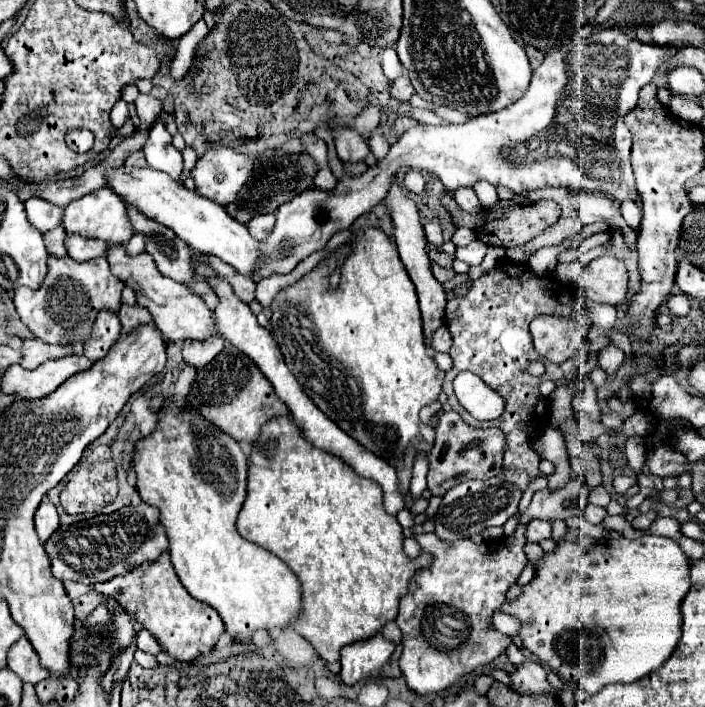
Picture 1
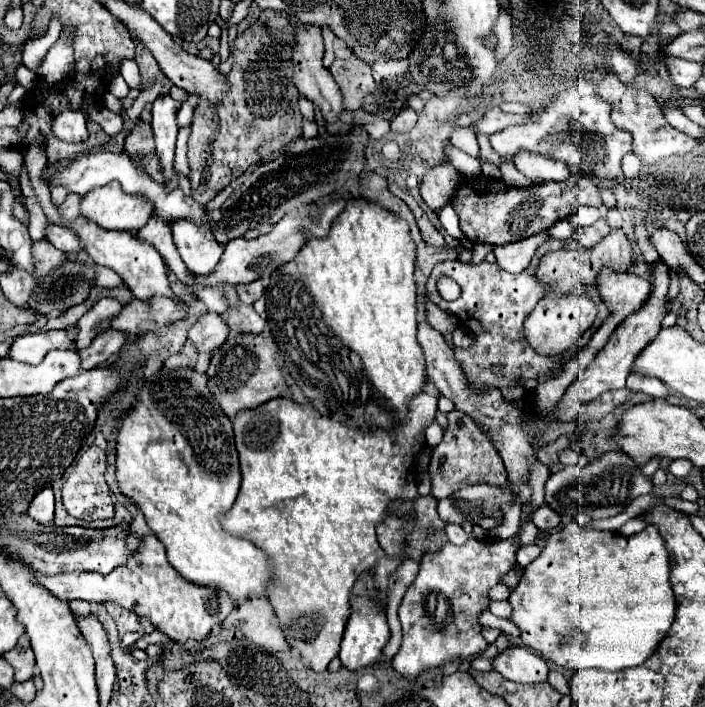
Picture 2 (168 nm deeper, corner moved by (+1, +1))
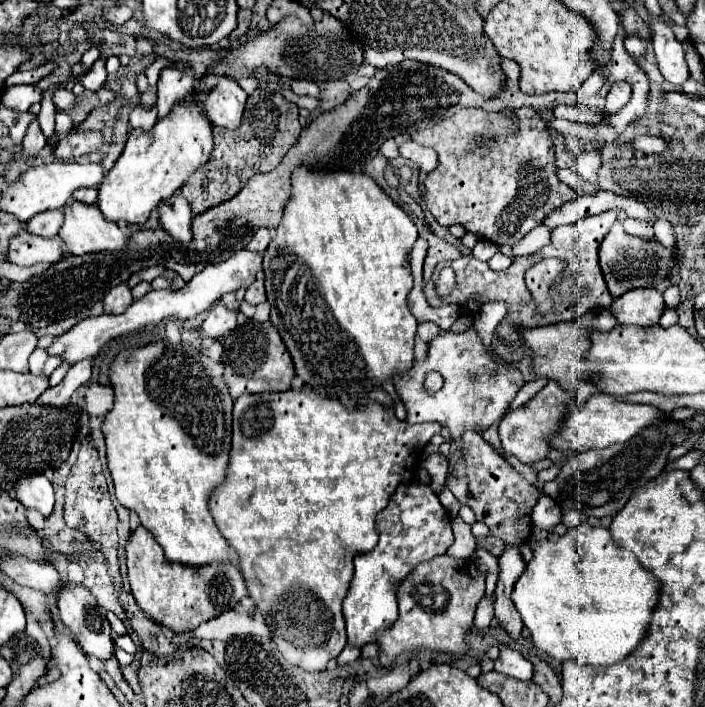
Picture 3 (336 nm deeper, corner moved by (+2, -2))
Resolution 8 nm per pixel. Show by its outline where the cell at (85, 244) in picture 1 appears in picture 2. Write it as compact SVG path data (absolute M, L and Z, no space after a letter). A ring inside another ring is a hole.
M60 225L48 227L46 229L46 239L52 241L56 249L66 251L66 253L80 253L80 251L84 251L84 245L82 245L80 237L68 227L60 227Z

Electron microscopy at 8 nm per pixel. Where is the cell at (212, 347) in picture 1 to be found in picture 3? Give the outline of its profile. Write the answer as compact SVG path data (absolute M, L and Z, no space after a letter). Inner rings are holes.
M215 302L209 310L207 320L201 324L201 332L211 338L221 338L237 326L237 310L229 310L225 304Z

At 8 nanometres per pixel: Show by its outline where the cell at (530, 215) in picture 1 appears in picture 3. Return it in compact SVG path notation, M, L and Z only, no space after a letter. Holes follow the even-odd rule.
M483 108L461 110L459 114L443 120L441 124L415 132L411 140L435 148L439 154L441 164L435 174L429 174L425 180L427 192L423 202L436 221L444 227L461 224L469 232L475 230L475 234L483 240L513 246L529 230L539 226L549 212L577 198L577 194L557 178L555 146L549 134L549 126L533 108L517 108L513 110L513 114L487 112ZM513 116L517 118L517 132L513 132Z

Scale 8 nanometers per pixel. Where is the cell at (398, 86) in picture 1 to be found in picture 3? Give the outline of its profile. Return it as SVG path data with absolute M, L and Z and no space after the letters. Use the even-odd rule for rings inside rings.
M411 138L399 140L399 150L401 150L401 156L411 160L421 174L431 174L439 166L437 152L433 148L425 148L421 144L411 142Z

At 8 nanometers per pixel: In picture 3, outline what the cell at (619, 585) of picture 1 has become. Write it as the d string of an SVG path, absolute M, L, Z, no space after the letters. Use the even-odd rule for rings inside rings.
M587 522L567 530L557 542L547 538L537 540L531 544L531 550L533 560L515 582L511 600L521 614L525 628L531 632L535 648L547 652L559 662L573 658L595 666L621 662L627 654L631 654L631 650L643 640L647 622L651 622L651 610L655 610L655 602L659 602L657 578L647 572L629 550L617 548L607 528L589 526Z

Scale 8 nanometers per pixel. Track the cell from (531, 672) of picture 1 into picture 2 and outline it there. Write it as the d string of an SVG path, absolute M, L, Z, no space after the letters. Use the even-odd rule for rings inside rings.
M512 647L494 659L494 669L508 681L540 683L548 677L546 661L526 647Z

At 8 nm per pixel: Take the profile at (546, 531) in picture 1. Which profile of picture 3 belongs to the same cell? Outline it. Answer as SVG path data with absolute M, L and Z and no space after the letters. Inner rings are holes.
M543 494L531 512L531 520L537 530L551 530L561 520L561 508L553 502L553 498Z

